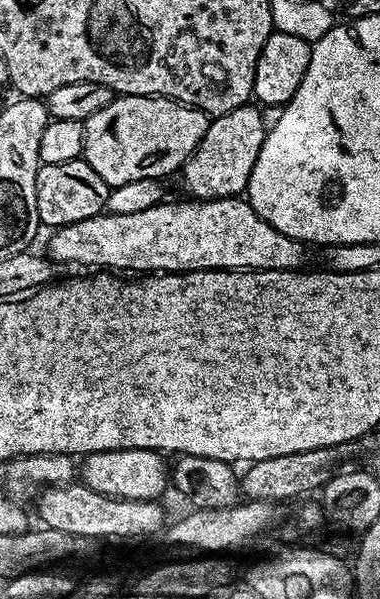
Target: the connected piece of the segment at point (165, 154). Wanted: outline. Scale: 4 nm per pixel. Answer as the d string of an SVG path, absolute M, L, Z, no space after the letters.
M119 95L105 109L82 120L85 141L82 158L105 181L108 188L142 178L162 180L182 168L205 137L209 117L204 111L158 95Z

